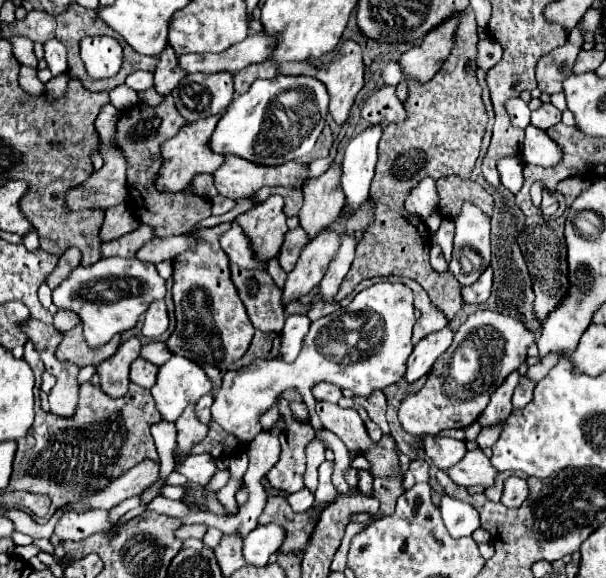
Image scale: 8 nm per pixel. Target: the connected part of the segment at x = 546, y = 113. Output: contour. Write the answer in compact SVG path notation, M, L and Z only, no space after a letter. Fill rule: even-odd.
M543 104L539 110L531 114L531 124L539 126L541 130L547 130L561 122L561 110L557 110L553 104Z

